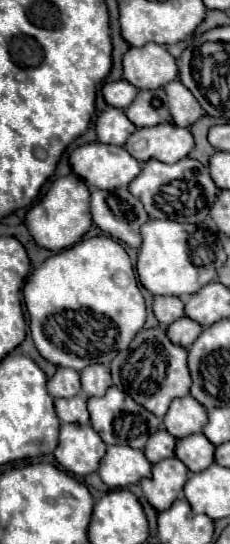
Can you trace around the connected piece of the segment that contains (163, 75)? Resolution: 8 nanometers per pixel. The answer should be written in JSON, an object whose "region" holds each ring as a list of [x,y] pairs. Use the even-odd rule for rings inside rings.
{"region":[[[163,45],[131,47],[123,55],[123,79],[137,89],[159,89],[177,79],[177,63]]]}

